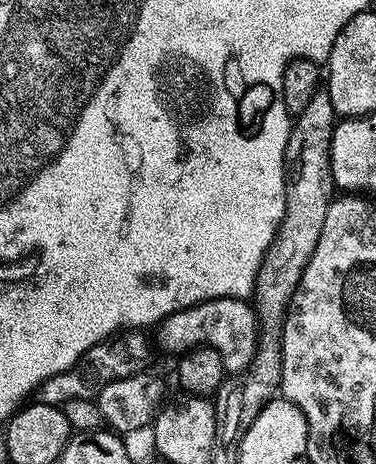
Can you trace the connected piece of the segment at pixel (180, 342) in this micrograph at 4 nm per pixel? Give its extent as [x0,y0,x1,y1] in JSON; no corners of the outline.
[157,296,258,373]

